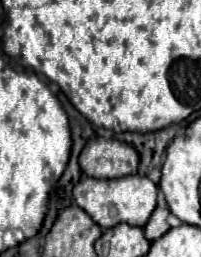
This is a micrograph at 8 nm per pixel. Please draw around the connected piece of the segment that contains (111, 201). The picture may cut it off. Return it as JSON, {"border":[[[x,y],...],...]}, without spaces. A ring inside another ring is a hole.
{"border":[[[132,174],[132,176],[124,176],[124,178],[116,178],[116,180],[98,180],[98,178],[88,178],[84,176],[76,186],[74,186],[74,202],[90,214],[90,218],[102,228],[102,230],[110,230],[122,222],[130,224],[130,226],[138,226],[144,228],[148,218],[152,216],[154,208],[156,208],[156,194],[158,188],[152,180],[148,180],[146,176],[140,174]]]}

